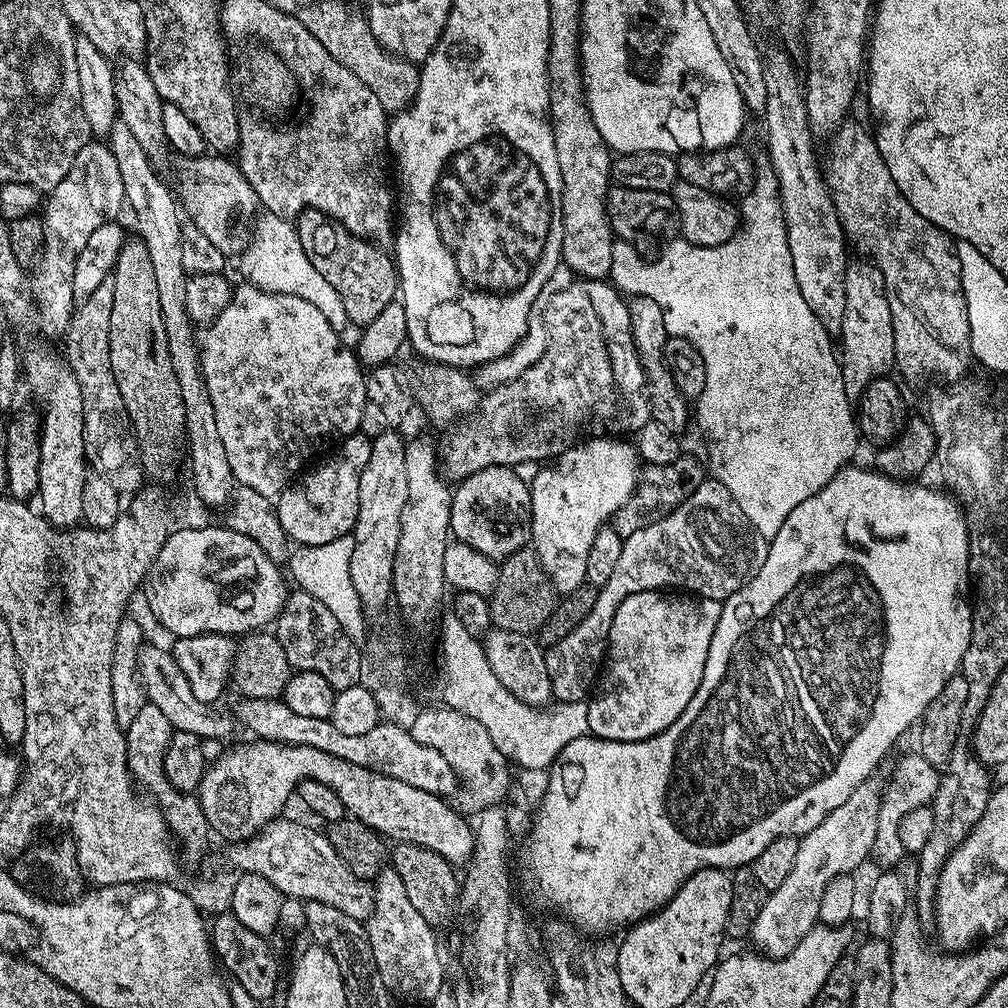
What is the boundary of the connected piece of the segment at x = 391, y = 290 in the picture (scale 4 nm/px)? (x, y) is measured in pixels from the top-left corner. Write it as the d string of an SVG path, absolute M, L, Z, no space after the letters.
M305 208L294 220L296 232L300 235L302 250L306 250L306 258L314 262L314 270L338 290L342 298L342 306L346 306L346 314L353 325L363 326L378 318L381 310L398 296L398 277L396 266L391 255L384 253L381 245L365 240L347 232L341 224L337 224L326 214L313 208Z

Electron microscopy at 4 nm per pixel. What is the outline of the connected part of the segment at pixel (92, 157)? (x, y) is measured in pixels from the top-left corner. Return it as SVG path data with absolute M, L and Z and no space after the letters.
M89 140L78 150L62 182L49 191L42 212L43 248L30 272L29 291L37 311L40 310L40 328L46 335L56 338L67 333L76 309L73 294L78 254L107 218L114 218L121 208L123 210L125 202L120 171L109 145L100 140Z

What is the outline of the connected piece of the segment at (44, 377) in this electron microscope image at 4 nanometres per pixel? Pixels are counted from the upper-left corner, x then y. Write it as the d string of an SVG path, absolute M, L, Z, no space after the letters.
M32 348L28 353L23 353L22 376L26 388L36 395L38 403L44 404L40 422L39 511L53 529L68 530L71 524L81 523L82 486L86 486L90 465L84 454L82 390L67 359L57 352Z

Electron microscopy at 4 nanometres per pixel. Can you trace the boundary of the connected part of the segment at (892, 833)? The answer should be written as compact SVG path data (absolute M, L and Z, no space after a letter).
M918 754L912 756L904 756L892 768L892 777L888 780L888 789L883 789L880 798L880 813L878 814L878 830L874 838L874 846L872 847L871 859L877 860L884 870L892 870L897 867L896 863L906 856L904 847L902 846L902 838L900 837L900 823L902 818L906 818L906 814L910 814L910 810L918 810L919 808L931 805L936 791L940 785L941 773L938 771L937 765L926 762L926 758L922 758Z

